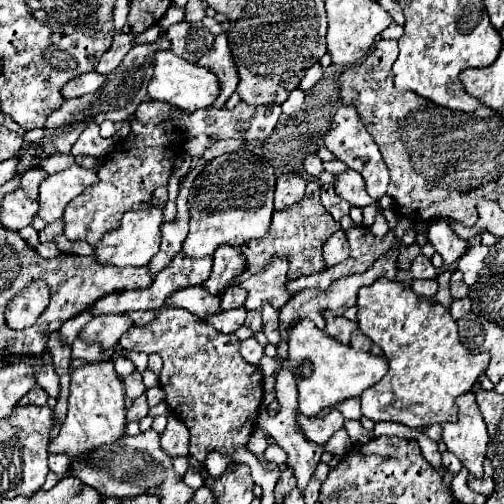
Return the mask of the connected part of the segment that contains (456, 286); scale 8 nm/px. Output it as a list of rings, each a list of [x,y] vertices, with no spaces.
[[[455,271],[453,277],[451,277],[451,295],[453,295],[453,299],[463,299],[463,297],[467,297],[467,293],[469,293],[469,287],[465,285],[463,275],[459,271]]]

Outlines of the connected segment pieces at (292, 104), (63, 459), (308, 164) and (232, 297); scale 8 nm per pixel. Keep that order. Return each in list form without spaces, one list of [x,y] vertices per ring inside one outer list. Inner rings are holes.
[[[299,88],[293,90],[288,99],[281,104],[282,113],[288,116],[294,115],[301,109],[305,100],[305,94]]]
[[[50,453],[48,457],[49,469],[63,478],[66,475],[70,461],[65,454]],[[67,469],[67,470],[66,470]]]
[[[311,153],[311,155],[307,155],[307,157],[303,159],[303,167],[305,167],[305,171],[307,171],[309,175],[313,175],[313,177],[317,177],[317,175],[323,171],[323,163],[321,163],[321,159],[319,159],[315,153]]]
[[[229,287],[229,289],[221,295],[221,307],[223,307],[225,311],[237,309],[237,307],[243,307],[245,299],[247,299],[247,291],[245,291],[245,289],[241,289],[241,287]]]

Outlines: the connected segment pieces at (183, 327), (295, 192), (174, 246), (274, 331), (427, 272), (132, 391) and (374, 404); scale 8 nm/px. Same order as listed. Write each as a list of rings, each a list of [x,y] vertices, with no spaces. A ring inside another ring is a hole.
[[[170,308],[162,310],[145,327],[129,327],[127,333],[123,333],[119,345],[129,351],[143,351],[143,353],[157,353],[163,359],[163,369],[159,375],[159,383],[165,389],[165,401],[167,405],[181,413],[177,415],[185,427],[189,429],[191,435],[191,447],[189,455],[199,461],[201,467],[205,467],[207,453],[217,451],[221,455],[233,455],[239,447],[245,447],[249,443],[249,437],[255,429],[257,417],[259,417],[259,407],[265,395],[263,389],[263,373],[249,365],[241,353],[239,345],[241,341],[232,334],[223,334],[213,328],[211,325],[202,322],[198,317],[189,313],[185,309]],[[231,359],[231,367],[219,367],[223,361]]]
[[[283,173],[277,179],[275,189],[275,209],[287,209],[303,199],[307,181],[295,173]]]
[[[199,163],[189,175],[187,179],[183,181],[181,189],[179,189],[179,197],[177,197],[177,223],[163,223],[161,225],[161,247],[159,247],[159,253],[149,261],[149,269],[151,273],[159,273],[159,269],[165,269],[171,259],[175,257],[175,253],[181,251],[181,245],[189,233],[189,209],[187,209],[187,195],[189,195],[189,189],[195,181],[195,177],[201,173],[205,163]]]
[[[265,305],[263,307],[263,325],[265,325],[265,337],[269,339],[269,343],[273,343],[273,345],[277,345],[279,343],[279,321],[277,321],[277,315],[279,315],[279,311],[275,309],[275,307],[271,307],[271,305]]]
[[[419,255],[415,259],[415,265],[411,265],[411,275],[413,279],[437,279],[439,269],[433,267],[431,259],[427,259],[425,255]]]
[[[139,371],[131,373],[129,377],[125,377],[123,383],[125,383],[125,395],[127,395],[129,399],[137,399],[137,397],[143,395],[145,389],[147,389],[147,387],[143,385],[143,381],[141,381],[141,373],[139,373]]]
[[[379,279],[371,287],[359,289],[357,319],[359,319],[359,329],[367,337],[371,337],[371,341],[377,343],[383,349],[383,355],[389,359],[387,375],[361,395],[363,415],[375,423],[395,421],[395,423],[401,423],[407,427],[419,427],[419,429],[431,423],[457,421],[455,399],[461,393],[471,391],[479,375],[485,373],[489,365],[489,353],[473,355],[461,345],[459,333],[457,333],[457,321],[451,317],[449,309],[433,303],[431,299],[415,295],[405,283]]]

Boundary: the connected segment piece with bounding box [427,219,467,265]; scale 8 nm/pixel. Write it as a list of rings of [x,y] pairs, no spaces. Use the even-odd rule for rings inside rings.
[[[445,219],[433,221],[427,235],[429,235],[429,243],[443,257],[445,265],[453,265],[467,251],[467,241],[459,239],[451,231],[451,227],[449,227],[449,223]]]

